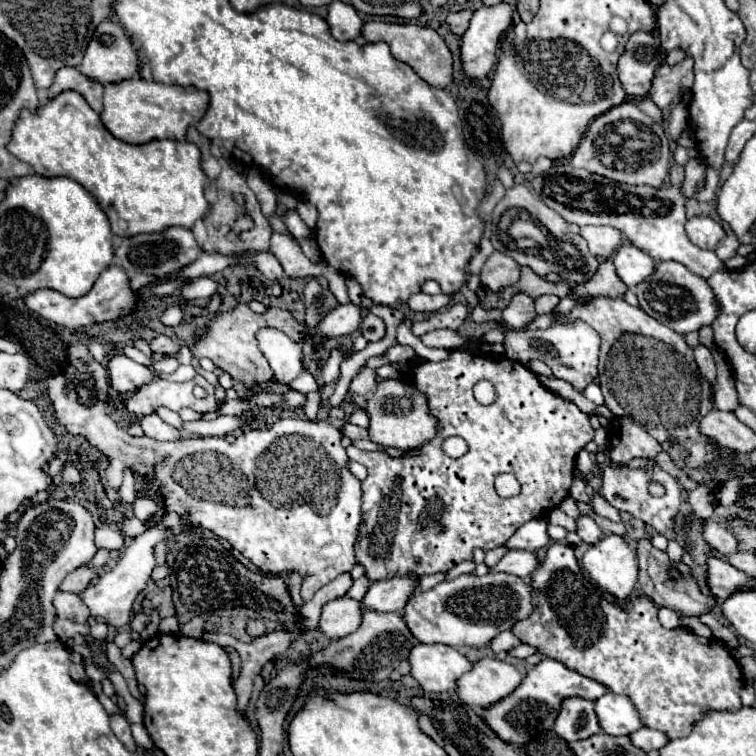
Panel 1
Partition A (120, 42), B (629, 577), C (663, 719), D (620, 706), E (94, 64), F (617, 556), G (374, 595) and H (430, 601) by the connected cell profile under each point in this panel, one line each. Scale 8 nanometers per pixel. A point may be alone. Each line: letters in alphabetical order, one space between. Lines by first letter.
A E
B F
C
D
G
H

